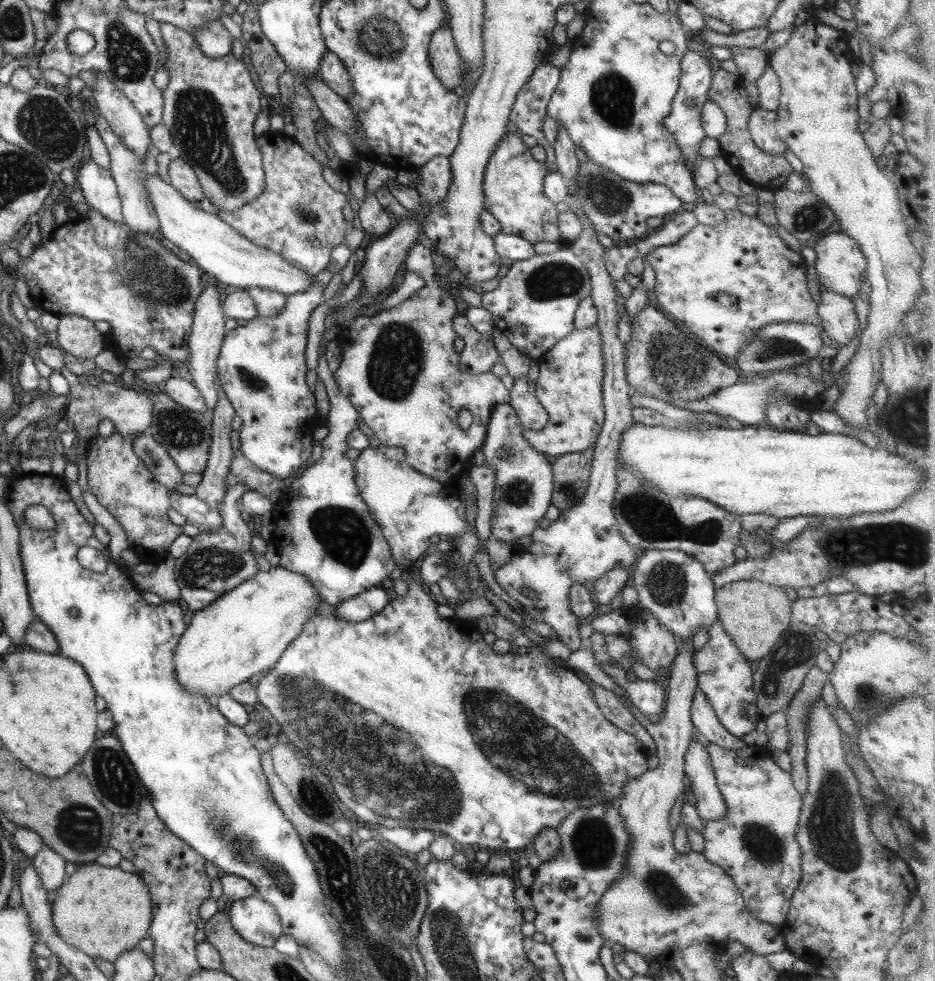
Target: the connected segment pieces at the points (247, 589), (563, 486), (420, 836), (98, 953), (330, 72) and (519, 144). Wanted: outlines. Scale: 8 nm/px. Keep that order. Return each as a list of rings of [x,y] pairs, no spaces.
[[[279,565],[268,571],[256,572],[256,576],[248,578],[240,586],[216,599],[212,605],[194,613],[175,649],[173,670],[176,680],[186,692],[206,696],[217,706],[218,697],[228,693],[232,686],[254,681],[279,662],[292,639],[296,639],[303,630],[305,623],[319,614],[316,608],[320,600],[308,578],[298,572],[290,572]]]
[[[588,448],[588,452],[563,454],[552,459],[555,482],[552,505],[561,510],[568,510],[584,498],[588,490],[592,462],[592,448]]]
[[[372,824],[372,828],[384,838],[382,842],[390,842],[406,852],[420,852],[429,848],[430,843],[436,839],[436,834],[429,830],[410,830],[402,827],[384,827]]]
[[[88,863],[80,865],[80,870],[78,870],[76,874],[72,874],[70,878],[67,878],[67,880],[68,882],[66,882],[64,886],[60,886],[60,888],[58,888],[58,896],[55,896],[51,910],[53,924],[60,935],[60,938],[62,938],[66,944],[74,946],[74,948],[78,948],[78,950],[84,952],[84,954],[87,954],[88,956],[91,956],[95,960],[100,958],[113,963],[122,953],[136,949],[139,942],[148,936],[152,920],[152,901],[147,884],[138,875],[130,872],[124,872],[124,870],[121,870],[119,867],[108,868],[98,865],[97,863]]]
[[[331,49],[324,50],[322,62],[320,62],[319,76],[326,82],[326,84],[341,96],[344,101],[354,94],[354,87],[352,87],[352,79],[348,75],[348,71],[339,56],[334,54]]]
[[[504,134],[488,161],[482,186],[484,208],[500,222],[504,233],[520,236],[532,245],[536,242],[562,240],[557,223],[559,212],[544,195],[544,178],[548,174],[545,162],[533,158],[531,149],[524,144],[521,134]]]

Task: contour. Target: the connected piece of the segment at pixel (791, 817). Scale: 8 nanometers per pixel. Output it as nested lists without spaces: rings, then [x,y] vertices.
[[[705,742],[704,747],[728,811],[724,817],[706,822],[702,854],[734,881],[756,920],[780,927],[786,921],[790,900],[803,878],[801,846],[796,840],[801,794],[794,788],[791,773],[778,766],[766,746],[732,750]]]

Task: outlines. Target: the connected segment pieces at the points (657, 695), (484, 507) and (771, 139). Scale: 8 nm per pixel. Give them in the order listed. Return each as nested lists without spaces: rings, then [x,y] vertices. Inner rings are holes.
[[[602,665],[605,671],[614,681],[629,694],[629,700],[644,714],[645,717],[662,715],[666,702],[667,688],[658,684],[655,680],[642,680],[632,682],[626,677],[626,671],[617,665]]]
[[[470,465],[468,472],[477,491],[477,516],[475,526],[480,540],[492,538],[492,529],[490,529],[490,520],[494,514],[494,480],[496,480],[496,471],[490,465],[477,466]]]
[[[756,108],[750,112],[749,132],[757,148],[765,154],[784,156],[787,147],[774,132],[773,123],[776,121],[776,112]]]

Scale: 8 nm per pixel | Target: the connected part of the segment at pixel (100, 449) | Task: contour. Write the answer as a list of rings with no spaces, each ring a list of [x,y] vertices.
[[[112,432],[108,438],[97,435],[88,440],[86,449],[87,460],[87,484],[90,492],[96,496],[98,502],[107,508],[114,518],[120,522],[127,535],[129,548],[133,550],[142,563],[159,565],[169,557],[170,547],[177,536],[183,532],[183,527],[174,524],[168,517],[170,508],[170,489],[156,482],[154,475],[144,464],[141,458],[136,456],[132,448],[132,438],[124,437],[118,432]]]

